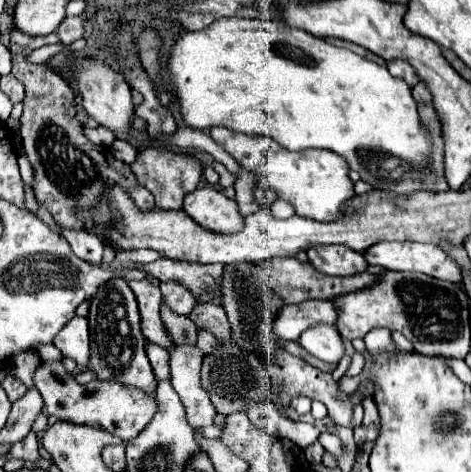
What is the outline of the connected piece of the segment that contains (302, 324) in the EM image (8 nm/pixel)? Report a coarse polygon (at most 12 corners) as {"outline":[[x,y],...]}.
{"outline":[[332,301],[284,305],[274,331],[298,341],[312,323],[336,323]]}

